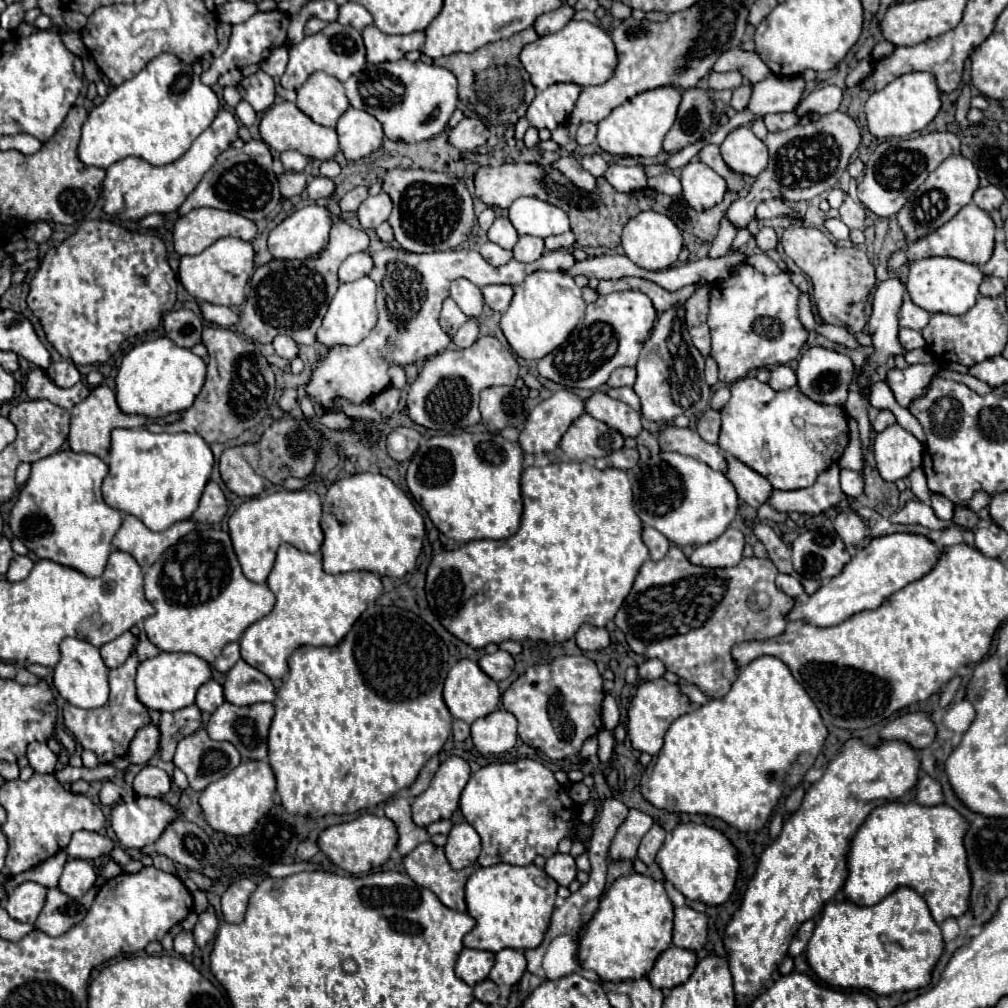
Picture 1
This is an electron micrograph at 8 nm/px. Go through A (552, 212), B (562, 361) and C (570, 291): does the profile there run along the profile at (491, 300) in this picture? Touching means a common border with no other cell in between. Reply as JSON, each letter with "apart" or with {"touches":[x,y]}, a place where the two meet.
{"A":"apart","B":"apart","C":{"touches":[510,300]}}

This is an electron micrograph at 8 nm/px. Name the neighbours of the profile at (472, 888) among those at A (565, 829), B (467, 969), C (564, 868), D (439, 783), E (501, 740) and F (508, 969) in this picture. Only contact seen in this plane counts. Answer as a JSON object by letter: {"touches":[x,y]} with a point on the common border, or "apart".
{"A":{"touches":[506,863]},"B":{"touches":[479,949]},"C":{"touches":[551,877]},"D":"apart","E":"apart","F":{"touches":[510,947]}}

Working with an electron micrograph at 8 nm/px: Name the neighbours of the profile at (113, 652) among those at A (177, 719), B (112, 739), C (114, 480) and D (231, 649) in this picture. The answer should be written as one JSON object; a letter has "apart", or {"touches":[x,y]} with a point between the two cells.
{"A":"apart","B":{"touches":[124,661]},"C":"apart","D":"apart"}

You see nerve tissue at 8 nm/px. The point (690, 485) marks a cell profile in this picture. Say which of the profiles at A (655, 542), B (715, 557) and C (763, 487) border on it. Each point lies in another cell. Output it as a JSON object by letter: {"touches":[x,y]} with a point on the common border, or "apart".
{"A":{"touches":[660,532]},"B":{"touches":[714,538]},"C":{"touches":[733,486]}}

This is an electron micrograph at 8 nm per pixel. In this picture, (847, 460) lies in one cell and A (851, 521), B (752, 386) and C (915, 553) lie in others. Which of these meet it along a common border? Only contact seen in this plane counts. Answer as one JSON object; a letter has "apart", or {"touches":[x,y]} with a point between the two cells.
{"A":"apart","B":{"touches":[848,440]},"C":"apart"}

